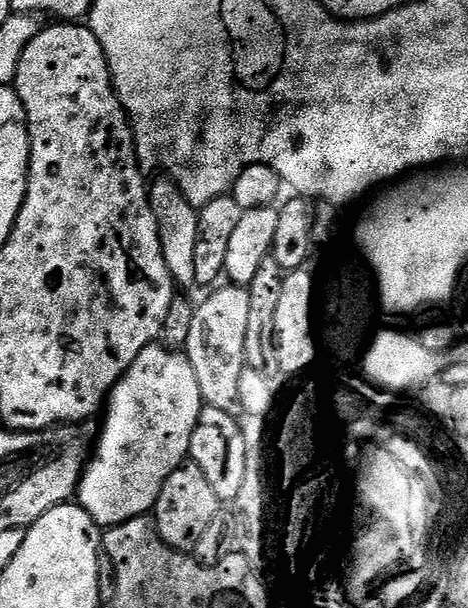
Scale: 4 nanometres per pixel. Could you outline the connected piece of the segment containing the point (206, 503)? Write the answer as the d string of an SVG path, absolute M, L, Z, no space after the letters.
M186 464L167 476L167 484L163 484L163 492L159 492L159 500L153 505L151 521L162 542L172 550L192 552L217 513L219 503L211 484L207 484L207 476L197 466Z

